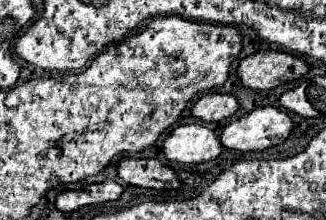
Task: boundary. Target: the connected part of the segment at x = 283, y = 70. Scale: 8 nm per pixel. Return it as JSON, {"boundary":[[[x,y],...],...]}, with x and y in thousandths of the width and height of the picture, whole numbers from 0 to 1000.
{"boundary":[[[798,227],[755,255],[730,300],[730,345],[755,400],[773,409],[834,409],[877,373],[920,364],[951,300],[883,236]]]}

